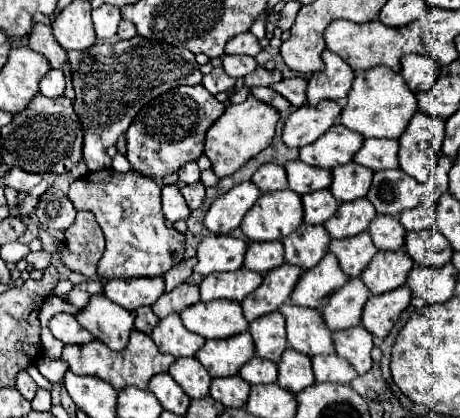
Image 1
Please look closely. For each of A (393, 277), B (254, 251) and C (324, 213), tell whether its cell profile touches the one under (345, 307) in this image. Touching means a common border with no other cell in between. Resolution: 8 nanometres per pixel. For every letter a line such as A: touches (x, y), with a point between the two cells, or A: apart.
A: touches (365, 285)
B: apart
C: apart

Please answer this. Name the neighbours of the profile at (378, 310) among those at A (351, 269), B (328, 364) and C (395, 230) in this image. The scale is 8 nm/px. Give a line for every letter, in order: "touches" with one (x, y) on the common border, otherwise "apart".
A: apart
B: apart
C: apart

